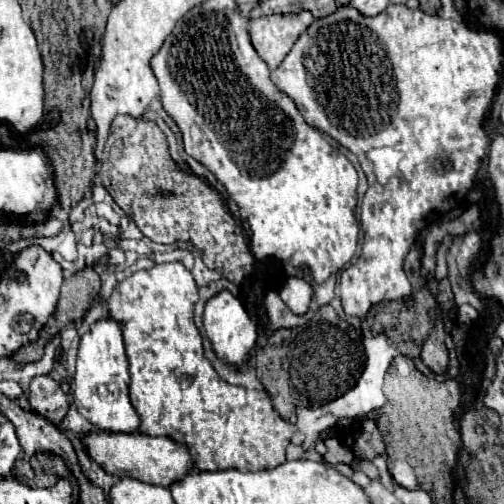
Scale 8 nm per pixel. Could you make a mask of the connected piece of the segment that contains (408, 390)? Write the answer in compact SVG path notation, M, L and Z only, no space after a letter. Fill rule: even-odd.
M401 359L401 363L391 363L385 375L383 393L387 403L377 411L375 421L385 441L389 459L407 461L415 469L419 487L425 489L433 499L442 500L447 494L451 496L451 489L447 486L461 445L454 422L454 409L460 403L458 381L455 378L445 381L429 379L419 373L409 359Z

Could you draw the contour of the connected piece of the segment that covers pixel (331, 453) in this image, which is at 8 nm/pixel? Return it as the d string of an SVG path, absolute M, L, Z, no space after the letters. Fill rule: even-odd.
M331 437L325 441L327 445L327 453L325 453L325 461L329 465L335 465L335 463L347 463L351 465L355 455L351 455L351 449L347 449L345 445L341 445L341 441L337 437Z

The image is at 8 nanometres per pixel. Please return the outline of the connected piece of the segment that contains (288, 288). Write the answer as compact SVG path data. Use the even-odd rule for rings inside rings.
M289 277L279 294L295 315L305 315L313 301L313 287L303 277Z

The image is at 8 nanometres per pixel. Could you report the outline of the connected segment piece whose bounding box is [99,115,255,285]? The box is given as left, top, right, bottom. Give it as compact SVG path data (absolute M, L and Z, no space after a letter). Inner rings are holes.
M117 115L111 123L111 133L105 143L105 151L101 157L101 183L113 197L113 201L131 217L141 233L149 237L155 243L175 243L175 241L189 241L195 245L195 249L201 251L203 263L209 269L219 271L225 279L229 279L235 285L241 285L245 277L253 271L255 257L243 235L243 227L233 215L227 211L223 197L207 185L201 177L187 173L179 169L179 165L169 155L169 143L165 133L157 127L157 123L141 117L131 115Z

